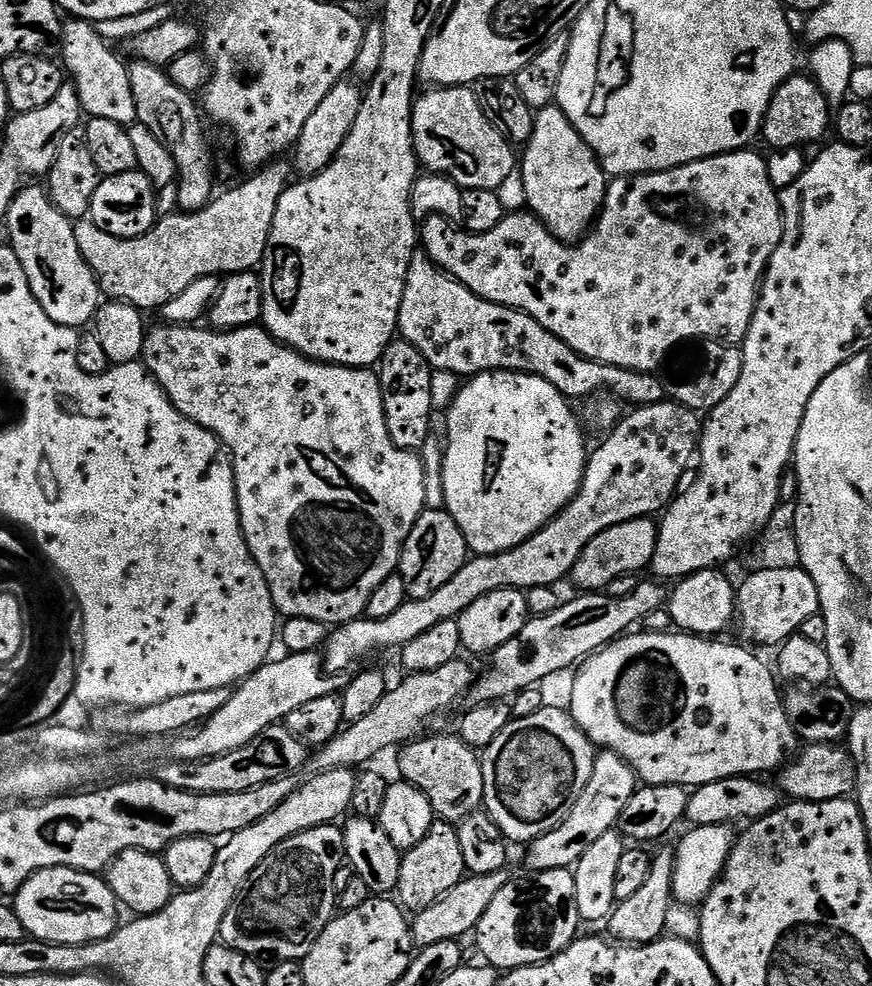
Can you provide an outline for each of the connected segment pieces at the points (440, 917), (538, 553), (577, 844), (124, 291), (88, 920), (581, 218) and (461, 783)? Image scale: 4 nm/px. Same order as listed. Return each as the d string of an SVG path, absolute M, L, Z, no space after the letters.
M504 867L493 873L482 876L465 875L464 879L454 886L438 902L434 902L426 910L415 913L410 924L412 939L420 948L434 946L434 942L446 942L447 940L460 940L464 935L475 933L478 922L482 922L482 914L486 914L490 902L498 895L498 890L513 880L513 873Z
M675 402L645 404L633 407L631 411L632 413L621 424L619 421L605 435L609 436L597 446L596 453L593 456L591 453L587 457L584 466L584 480L580 483L578 494L556 515L554 520L545 524L543 528L539 528L526 542L522 542L510 550L499 552L493 556L473 555L468 563L462 566L462 570L458 570L458 574L454 574L454 578L450 578L450 582L446 582L446 586L442 586L442 590L434 590L434 594L430 594L430 598L405 600L402 607L394 610L394 614L390 614L390 618L382 618L381 620L361 618L351 620L348 624L333 627L327 633L327 639L322 645L323 667L332 674L344 672L351 664L358 663L363 656L370 655L372 651L380 652L383 648L399 650L405 644L414 642L414 638L418 638L418 634L426 634L426 630L438 626L438 622L457 619L466 610L466 606L470 606L470 602L478 602L478 598L482 598L494 590L502 590L503 588L527 590L538 586L550 588L559 585L559 580L563 576L565 579L571 573L572 567L575 566L582 554L582 550L586 550L586 546L590 546L590 542L594 538L598 538L598 534L602 534L602 530L610 530L610 526L618 526L622 522L652 518L663 513L668 505L676 499L678 489L681 487L680 479L683 478L688 463L691 460L693 463L694 457L697 455L702 420L693 409L685 408L684 405Z
M601 751L594 762L594 770L586 790L582 790L582 798L565 820L554 830L531 841L533 873L554 870L555 868L571 869L602 838L602 834L613 831L620 823L622 810L626 810L626 802L635 794L638 787L636 771L621 758L617 752Z
M277 158L264 165L245 184L232 188L209 200L204 208L196 212L177 211L173 215L161 216L149 232L138 238L118 238L98 230L91 218L80 218L74 224L74 238L78 238L78 250L90 266L100 284L100 291L109 301L122 300L141 310L158 310L170 298L178 298L190 282L198 282L203 276L227 277L234 272L250 272L264 263L264 251L270 238L270 226L274 222L274 210L278 210L278 198L290 183L288 168L283 159Z
M47 868L35 872L15 893L14 907L25 933L47 944L89 944L105 940L118 927L118 901L107 879L73 868Z
M553 106L536 112L534 130L523 145L518 167L522 182L526 182L527 211L535 214L560 240L583 240L604 205L610 177L560 108Z
M430 735L406 743L399 749L400 772L404 775L401 777L430 798L432 811L439 819L461 822L475 813L484 802L481 757L477 749L469 746L459 735Z

